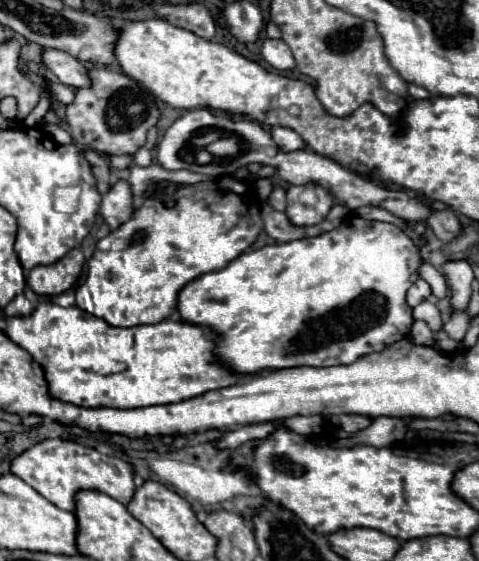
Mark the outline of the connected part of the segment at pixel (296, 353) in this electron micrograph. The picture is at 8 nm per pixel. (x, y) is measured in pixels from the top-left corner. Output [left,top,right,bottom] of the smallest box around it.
[178,215,422,373]

